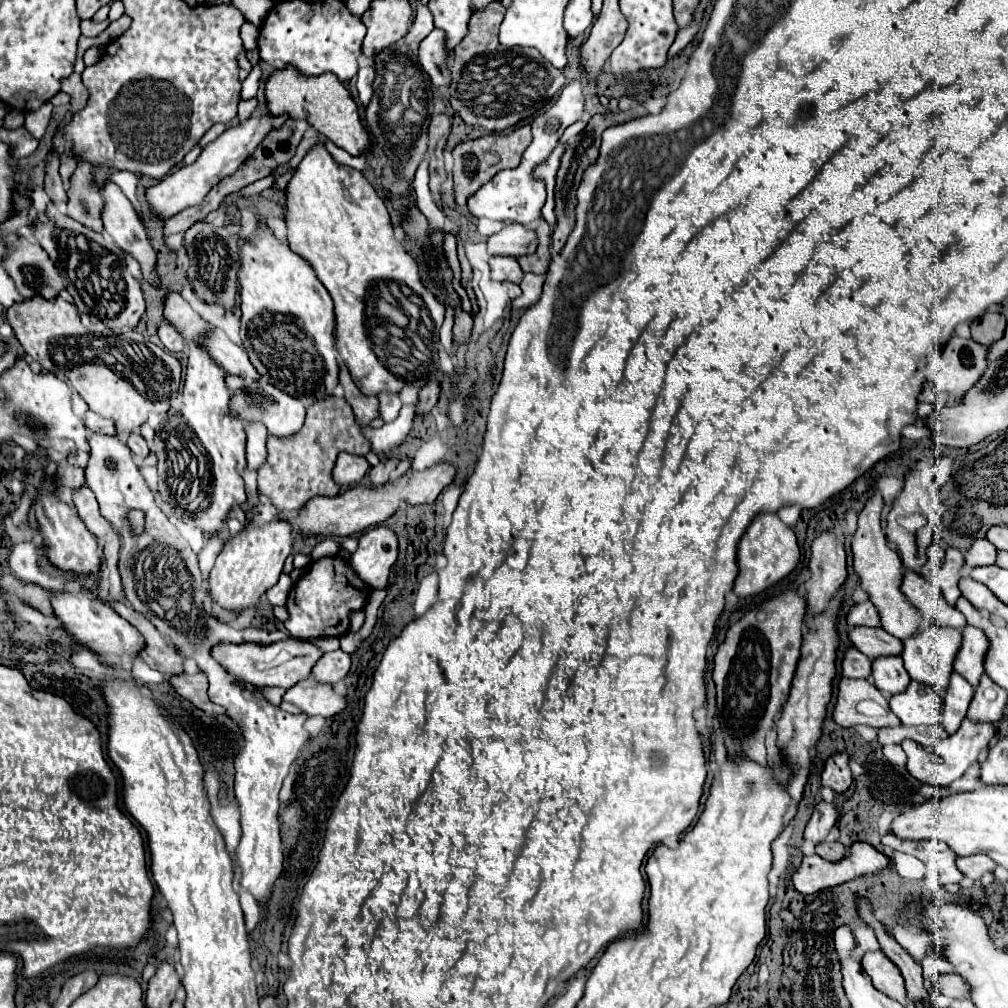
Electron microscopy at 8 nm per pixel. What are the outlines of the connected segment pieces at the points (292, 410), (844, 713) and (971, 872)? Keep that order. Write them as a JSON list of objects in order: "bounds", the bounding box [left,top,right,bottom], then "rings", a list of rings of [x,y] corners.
[{"bounds":[229,382,305,438],"rings":[[[257,382],[255,392],[253,392],[253,388],[245,388],[237,394],[233,394],[231,402],[229,402],[229,410],[231,410],[231,416],[235,416],[239,420],[265,424],[269,434],[277,436],[277,438],[289,438],[289,436],[297,434],[301,430],[303,418],[305,418],[303,402],[297,398],[291,398],[289,394],[283,394],[279,388],[275,388],[269,382]]]},{"bounds":[833,678,901,728],"rings":[[[841,678],[833,720],[845,728],[855,724],[873,728],[901,724],[899,718],[891,714],[887,698],[865,678]]]},{"bounds":[957,854,995,880],"rings":[[[975,854],[975,856],[957,856],[957,868],[971,880],[979,880],[985,872],[991,872],[995,868],[995,862],[989,856]]]}]

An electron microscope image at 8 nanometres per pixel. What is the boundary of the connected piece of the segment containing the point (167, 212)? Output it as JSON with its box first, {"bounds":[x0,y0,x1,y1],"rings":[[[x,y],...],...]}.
{"bounds":[145,114,287,220],"rings":[[[265,114],[265,116],[249,118],[243,124],[227,128],[219,138],[215,138],[213,142],[209,142],[203,148],[203,152],[199,154],[199,158],[191,166],[183,166],[183,168],[171,172],[171,174],[167,174],[155,186],[147,188],[145,196],[147,196],[147,204],[149,204],[151,214],[157,216],[159,220],[167,220],[167,218],[175,216],[177,212],[181,212],[183,208],[189,208],[189,206],[195,206],[195,204],[203,202],[203,198],[219,182],[219,178],[223,178],[227,174],[233,174],[245,162],[245,158],[251,156],[255,146],[259,146],[263,134],[267,134],[267,130],[271,130],[271,128],[279,128],[285,120],[287,120],[287,116],[271,118],[269,114]]]}

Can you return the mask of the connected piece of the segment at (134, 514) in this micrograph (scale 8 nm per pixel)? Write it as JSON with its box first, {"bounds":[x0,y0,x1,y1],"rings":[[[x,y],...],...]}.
{"bounds":[127,510,145,536],"rings":[[[129,510],[127,514],[127,520],[131,524],[131,530],[135,536],[141,536],[143,530],[145,530],[145,514],[141,510]]]}

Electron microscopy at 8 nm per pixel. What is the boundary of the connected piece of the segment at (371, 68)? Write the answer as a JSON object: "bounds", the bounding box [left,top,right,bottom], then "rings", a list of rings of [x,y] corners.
{"bounds":[357,64,375,108],"rings":[[[375,64],[363,66],[357,72],[357,96],[359,104],[365,108],[373,98],[373,80],[375,80]]]}

